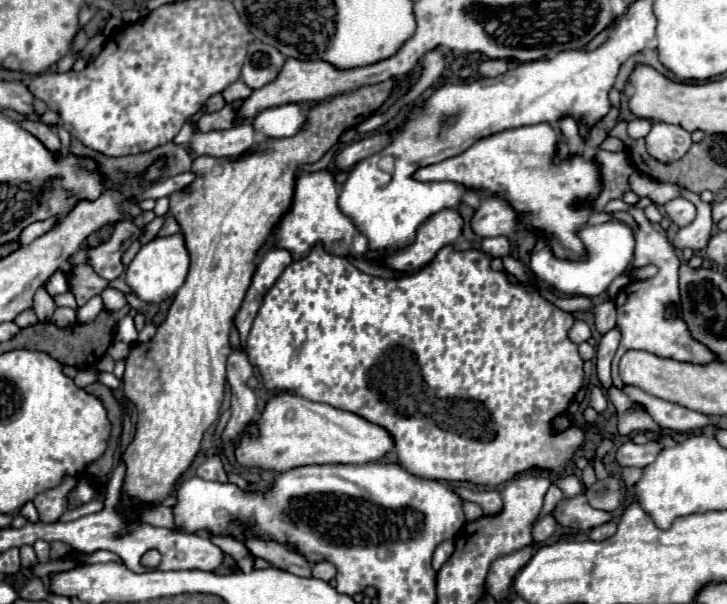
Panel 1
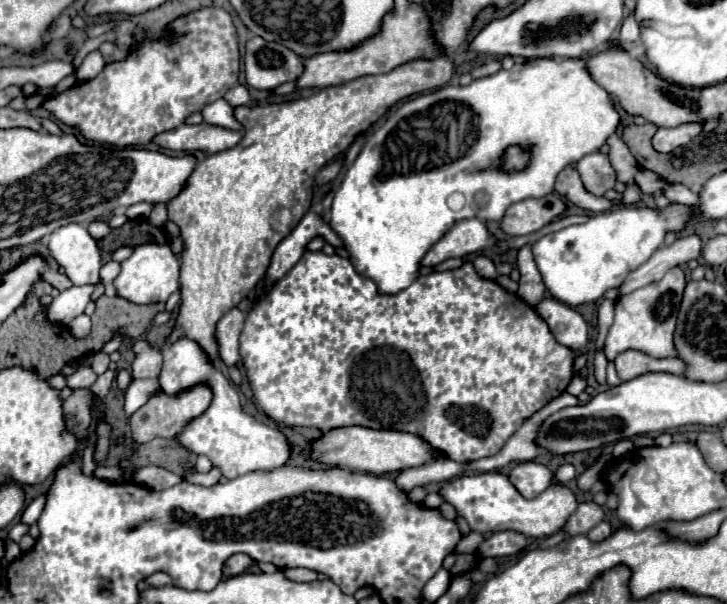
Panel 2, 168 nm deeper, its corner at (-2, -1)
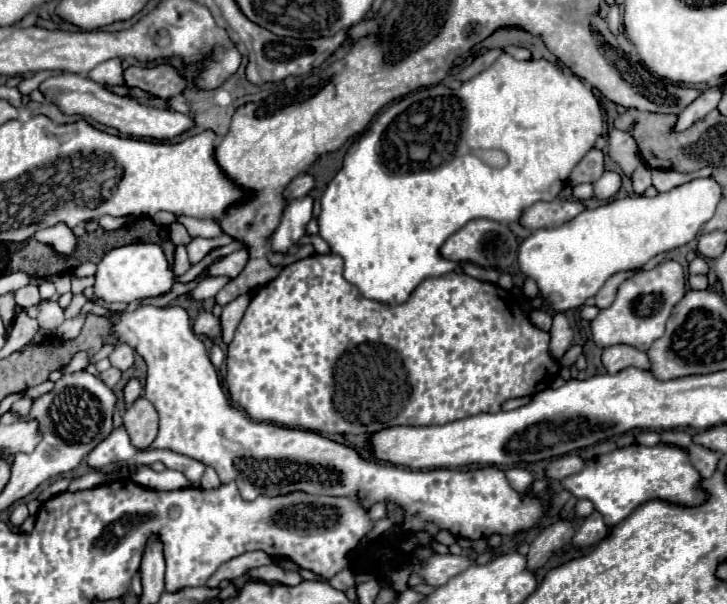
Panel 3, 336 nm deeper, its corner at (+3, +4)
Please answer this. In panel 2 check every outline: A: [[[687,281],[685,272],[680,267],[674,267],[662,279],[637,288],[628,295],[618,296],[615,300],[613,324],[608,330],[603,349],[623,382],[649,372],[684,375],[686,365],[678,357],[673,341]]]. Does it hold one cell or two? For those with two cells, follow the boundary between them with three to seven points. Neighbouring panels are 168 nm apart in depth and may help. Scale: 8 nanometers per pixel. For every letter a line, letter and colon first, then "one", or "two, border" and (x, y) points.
A: two, border (677, 356), (655, 357), (638, 349), (625, 349), (613, 360), (614, 362)

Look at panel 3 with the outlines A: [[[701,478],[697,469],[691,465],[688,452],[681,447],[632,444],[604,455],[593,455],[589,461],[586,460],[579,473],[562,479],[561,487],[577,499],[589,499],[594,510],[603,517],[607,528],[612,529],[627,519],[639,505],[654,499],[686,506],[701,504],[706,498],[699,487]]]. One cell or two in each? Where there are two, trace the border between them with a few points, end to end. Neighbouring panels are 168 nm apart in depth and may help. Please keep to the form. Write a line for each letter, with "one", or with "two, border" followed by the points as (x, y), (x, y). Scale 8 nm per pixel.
A: one

